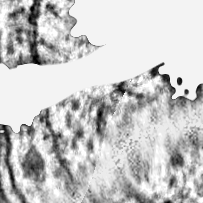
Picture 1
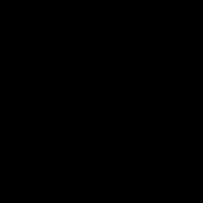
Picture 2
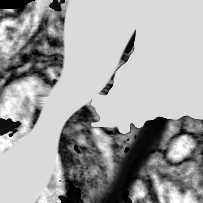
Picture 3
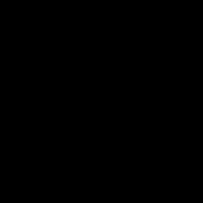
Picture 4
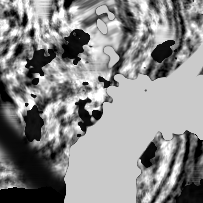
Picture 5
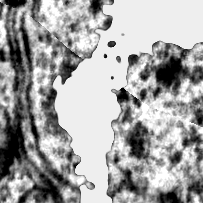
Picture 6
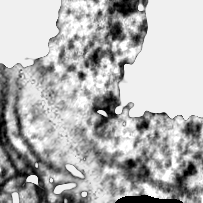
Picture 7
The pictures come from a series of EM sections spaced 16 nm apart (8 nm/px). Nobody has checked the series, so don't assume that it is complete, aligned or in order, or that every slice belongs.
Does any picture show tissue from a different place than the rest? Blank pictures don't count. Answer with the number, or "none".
3

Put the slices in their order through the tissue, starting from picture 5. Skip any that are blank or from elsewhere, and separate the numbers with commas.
5, 1, 7, 6

